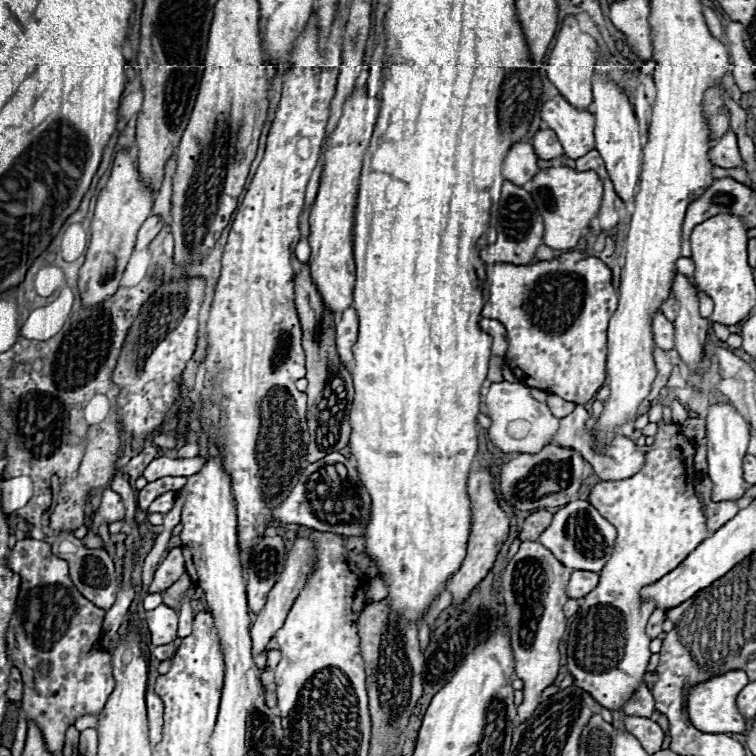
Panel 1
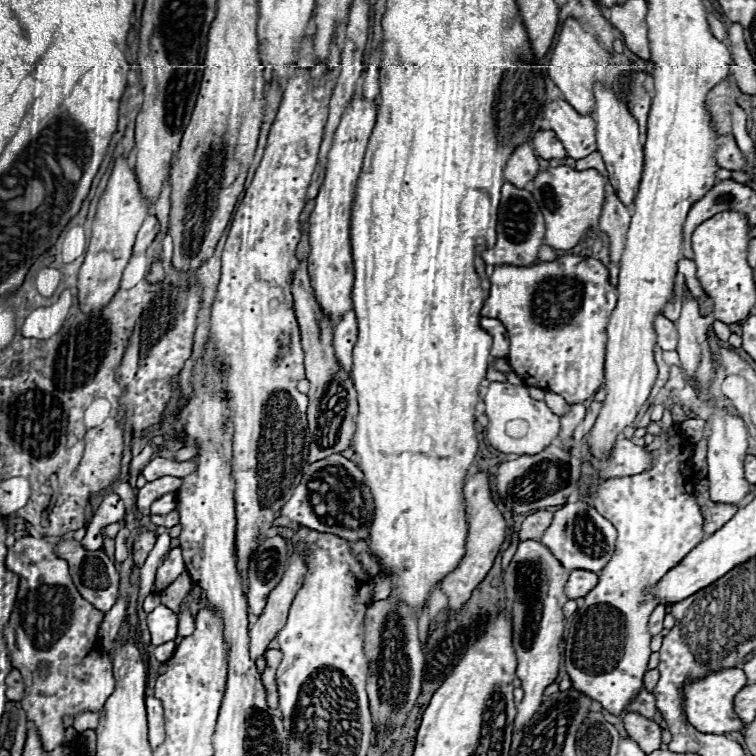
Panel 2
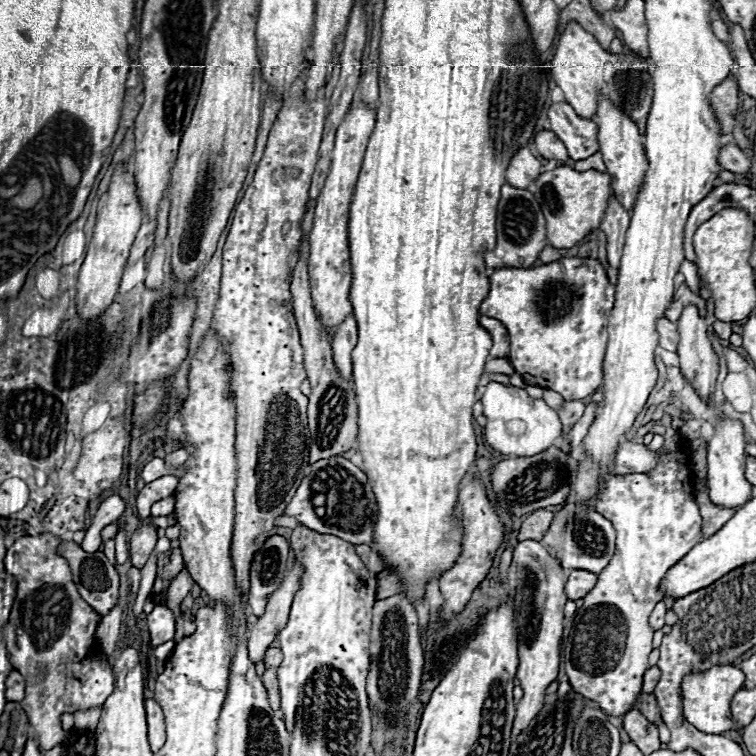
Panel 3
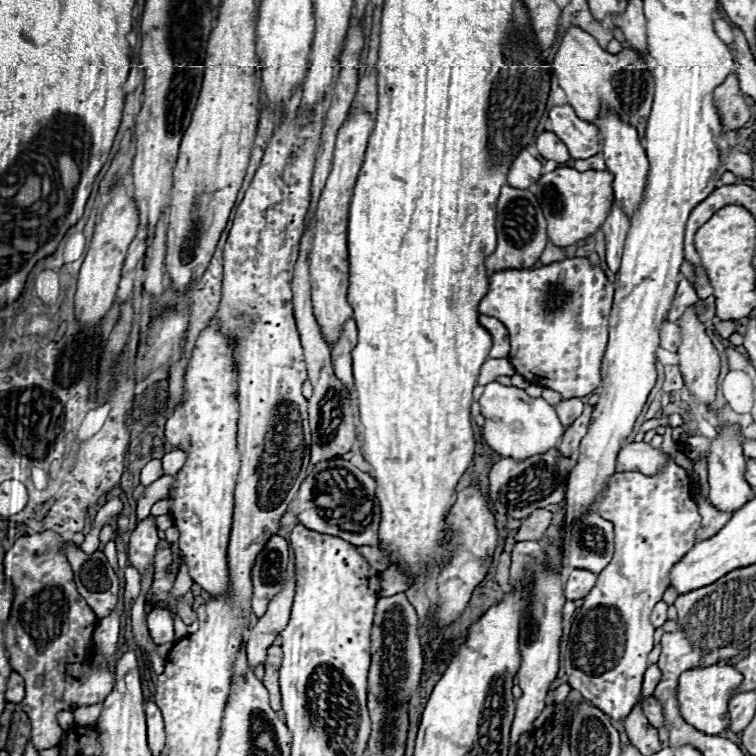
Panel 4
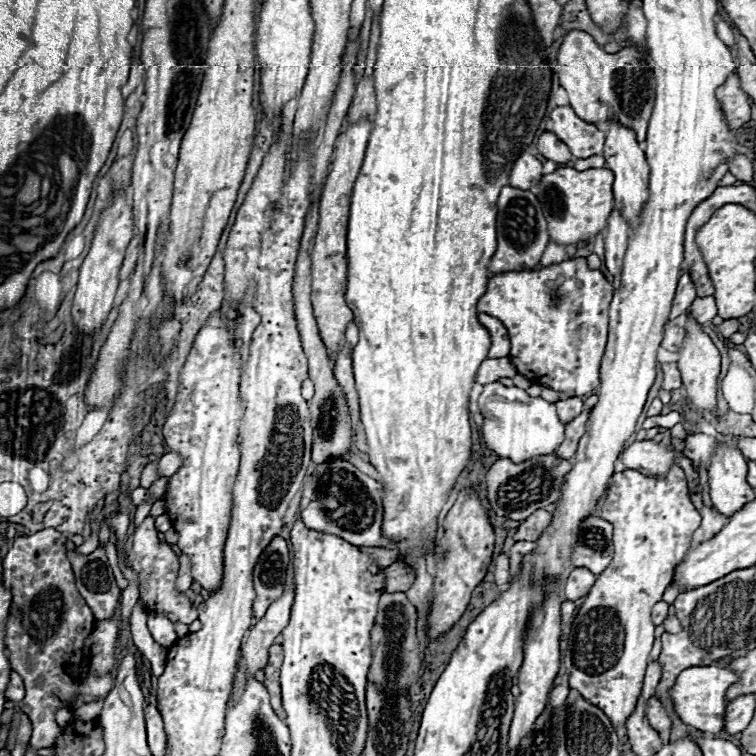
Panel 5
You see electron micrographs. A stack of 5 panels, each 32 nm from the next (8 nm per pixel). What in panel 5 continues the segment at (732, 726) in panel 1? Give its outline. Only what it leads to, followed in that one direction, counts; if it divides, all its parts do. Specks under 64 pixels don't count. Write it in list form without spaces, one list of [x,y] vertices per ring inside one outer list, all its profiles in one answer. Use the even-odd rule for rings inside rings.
[[[694,666],[676,678],[674,688],[670,690],[672,700],[676,704],[678,716],[692,728],[706,732],[706,734],[716,734],[724,728],[724,714],[726,714],[726,692],[732,684],[736,684],[740,676],[730,670],[730,668],[720,668],[720,666]]]

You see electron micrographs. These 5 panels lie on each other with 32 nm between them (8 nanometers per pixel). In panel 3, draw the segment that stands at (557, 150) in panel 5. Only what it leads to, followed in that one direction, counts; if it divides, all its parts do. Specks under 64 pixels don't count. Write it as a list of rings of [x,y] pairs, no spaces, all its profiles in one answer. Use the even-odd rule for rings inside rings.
[[[542,130],[534,136],[534,144],[536,144],[536,150],[542,158],[546,160],[568,160],[568,152],[566,152],[566,146],[556,138],[554,132],[548,132],[548,130]]]

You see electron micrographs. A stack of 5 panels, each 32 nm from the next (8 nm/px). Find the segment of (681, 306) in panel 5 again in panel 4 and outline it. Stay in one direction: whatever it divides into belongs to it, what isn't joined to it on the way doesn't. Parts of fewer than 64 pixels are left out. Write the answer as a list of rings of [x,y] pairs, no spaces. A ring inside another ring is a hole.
[[[682,280],[682,282],[678,284],[678,290],[676,290],[675,293],[672,308],[668,310],[668,320],[670,320],[670,322],[676,322],[676,320],[682,316],[682,312],[684,312],[688,306],[696,304],[698,300],[697,293],[694,292],[694,288],[688,284],[688,280]]]

